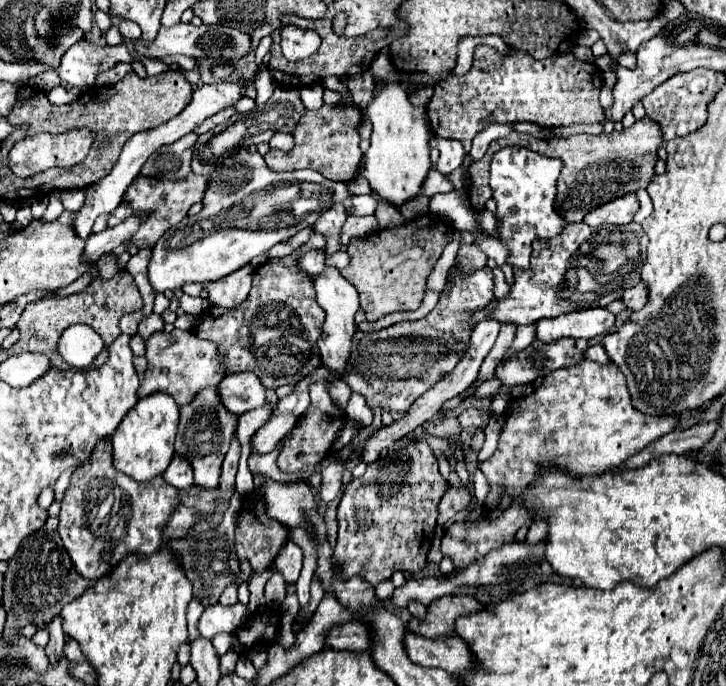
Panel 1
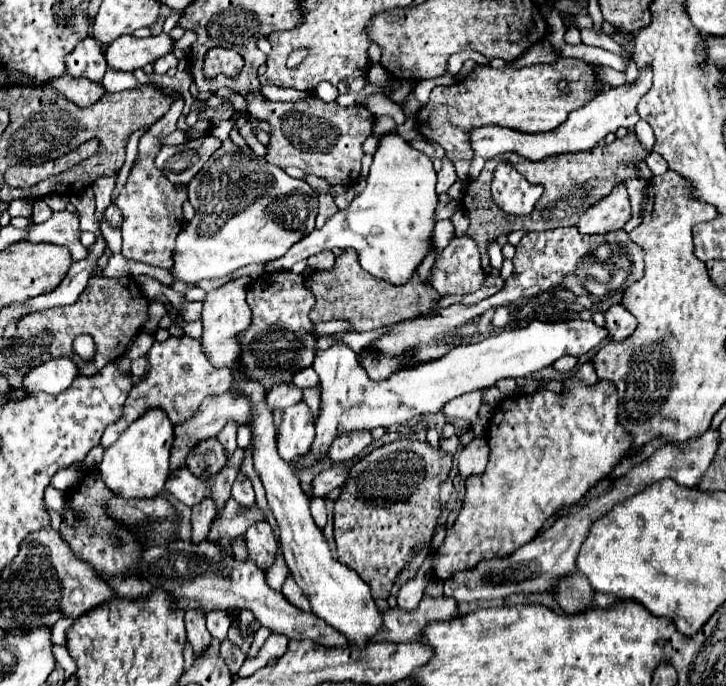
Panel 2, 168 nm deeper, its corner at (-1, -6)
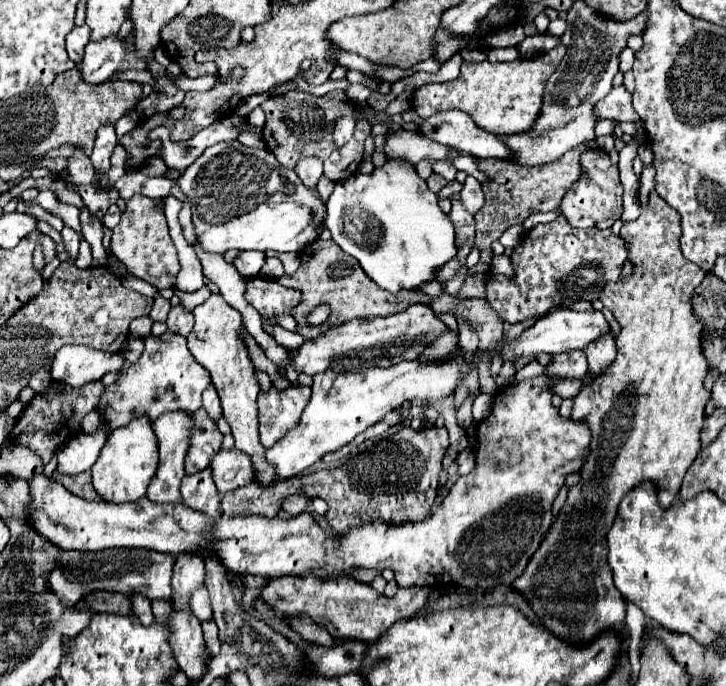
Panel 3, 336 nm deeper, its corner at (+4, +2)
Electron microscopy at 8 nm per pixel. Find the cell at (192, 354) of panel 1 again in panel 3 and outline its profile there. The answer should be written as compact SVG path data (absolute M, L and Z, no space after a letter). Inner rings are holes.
M166 331L160 337L146 337L144 339L144 353L142 357L130 365L118 381L106 387L100 403L98 413L104 421L108 421L108 429L122 427L140 415L148 415L156 421L166 411L188 411L194 413L202 407L202 391L212 385L208 371L196 363L192 353L186 347L186 337L172 335Z

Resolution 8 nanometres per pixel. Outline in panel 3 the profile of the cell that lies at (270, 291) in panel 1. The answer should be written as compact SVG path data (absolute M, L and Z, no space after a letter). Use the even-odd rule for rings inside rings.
M252 277L246 281L246 301L260 311L262 317L276 325L278 315L290 315L292 309L300 303L302 293L298 289L290 289L280 285L276 279L266 277Z

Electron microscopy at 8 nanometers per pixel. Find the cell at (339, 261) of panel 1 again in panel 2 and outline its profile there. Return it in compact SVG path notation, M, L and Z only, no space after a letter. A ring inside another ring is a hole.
M323 251L323 253L307 257L307 265L311 269L331 269L333 261L335 261L335 255L331 251Z

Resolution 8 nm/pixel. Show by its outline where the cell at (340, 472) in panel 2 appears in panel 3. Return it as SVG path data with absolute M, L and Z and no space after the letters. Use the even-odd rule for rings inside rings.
M294 493L294 495L290 495L290 497L286 497L284 501L282 501L282 511L284 513L288 513L288 515L300 515L300 513L304 513L306 511L306 505L308 505L308 497L304 495L304 493Z

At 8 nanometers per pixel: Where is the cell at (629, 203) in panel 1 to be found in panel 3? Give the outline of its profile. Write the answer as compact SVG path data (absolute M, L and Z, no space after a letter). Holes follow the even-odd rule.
M592 149L588 153L584 153L580 161L584 167L584 175L572 187L572 191L568 191L564 195L564 199L560 203L562 215L568 219L568 223L572 227L578 227L578 229L612 227L612 223L616 219L620 219L620 215L622 215L622 183L618 177L618 167L614 167L610 163L608 155L602 149Z

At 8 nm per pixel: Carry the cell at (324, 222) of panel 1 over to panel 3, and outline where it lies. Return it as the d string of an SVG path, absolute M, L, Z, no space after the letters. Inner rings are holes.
M306 157L302 159L298 165L296 165L296 173L298 177L302 179L302 183L308 187L308 189L314 189L318 179L324 175L322 173L322 165L320 165L320 159L316 157Z

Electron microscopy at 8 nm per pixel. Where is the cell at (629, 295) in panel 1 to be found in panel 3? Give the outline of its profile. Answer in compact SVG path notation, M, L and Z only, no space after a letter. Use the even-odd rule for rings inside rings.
M608 331L604 333L604 337L598 337L596 341L592 341L592 345L584 347L584 353L588 357L588 371L596 377L598 373L602 373L616 357L616 343L614 343L614 335Z

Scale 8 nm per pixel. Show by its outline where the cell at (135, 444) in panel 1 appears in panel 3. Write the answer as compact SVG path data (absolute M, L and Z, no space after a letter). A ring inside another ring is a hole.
M138 417L124 427L114 429L100 451L100 457L92 465L92 485L110 503L138 501L146 495L146 489L156 475L158 465L158 441L152 433L152 421L148 417Z

